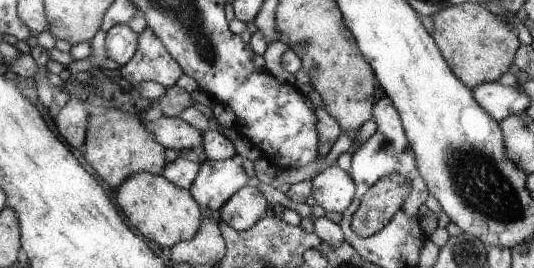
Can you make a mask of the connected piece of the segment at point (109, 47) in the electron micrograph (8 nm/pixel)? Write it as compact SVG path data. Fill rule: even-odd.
M128 24L113 26L106 32L105 55L113 61L114 66L123 66L137 52L137 38L139 35Z

